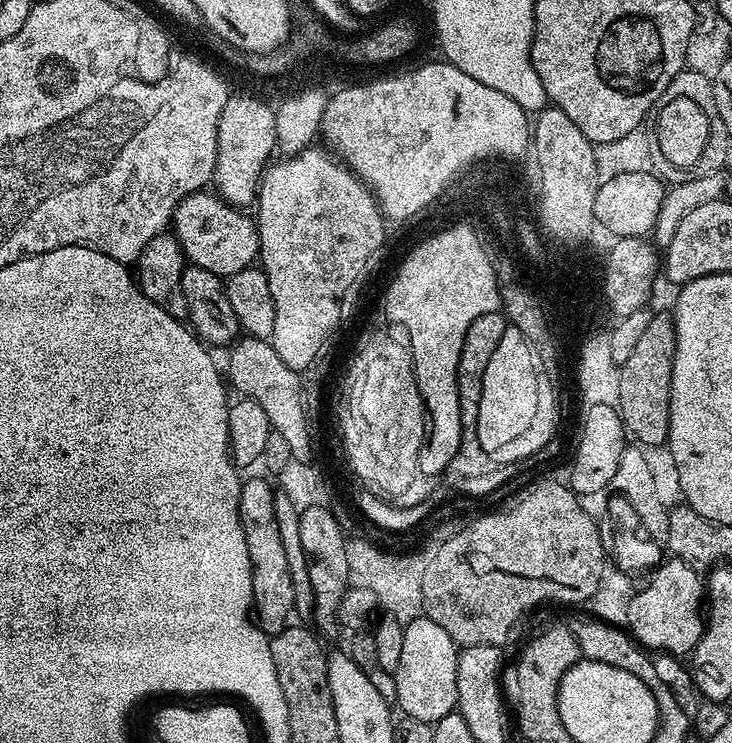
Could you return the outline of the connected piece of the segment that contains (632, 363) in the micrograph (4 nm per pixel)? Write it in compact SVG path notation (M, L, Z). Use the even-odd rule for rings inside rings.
M660 314L643 331L630 358L619 365L618 411L624 431L637 445L663 445L670 426L670 398L672 397L672 367L676 349L676 326L671 315Z

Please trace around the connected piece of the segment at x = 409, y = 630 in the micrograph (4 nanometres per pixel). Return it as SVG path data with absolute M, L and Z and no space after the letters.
M420 615L416 620L403 625L404 637L402 643L402 656L398 661L397 670L394 673L397 684L397 698L395 703L400 706L401 713L415 720L421 720L430 725L435 725L437 720L446 718L446 714L456 711L456 699L458 698L458 645L438 626L438 622Z

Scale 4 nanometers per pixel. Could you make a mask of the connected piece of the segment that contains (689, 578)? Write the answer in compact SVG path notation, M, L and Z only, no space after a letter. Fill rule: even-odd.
M668 558L647 577L648 585L644 589L640 588L632 598L632 608L626 623L631 635L645 649L656 648L654 650L657 653L671 653L677 658L684 658L695 648L706 627L706 600L704 604L704 584L700 581L700 576L701 573L686 562Z

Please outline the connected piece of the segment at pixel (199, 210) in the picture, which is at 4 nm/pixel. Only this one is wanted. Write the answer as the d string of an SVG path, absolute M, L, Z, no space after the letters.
M201 190L187 196L172 215L171 227L187 263L202 270L210 270L210 274L227 278L257 263L260 235L255 219L247 211L227 204L215 191Z

